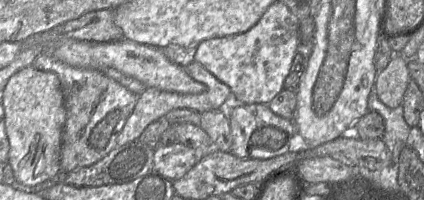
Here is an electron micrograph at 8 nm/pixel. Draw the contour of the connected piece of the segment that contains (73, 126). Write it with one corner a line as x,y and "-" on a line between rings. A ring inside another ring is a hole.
43,52
43,54
34,60
33,65
39,70
55,73
62,87
66,109
66,122
63,130
60,155
61,171
70,172
90,166
103,159
116,147
119,147
117,145
118,135
123,129
128,117
132,114
137,103
138,95
107,76
103,70
70,66
55,58
51,52

